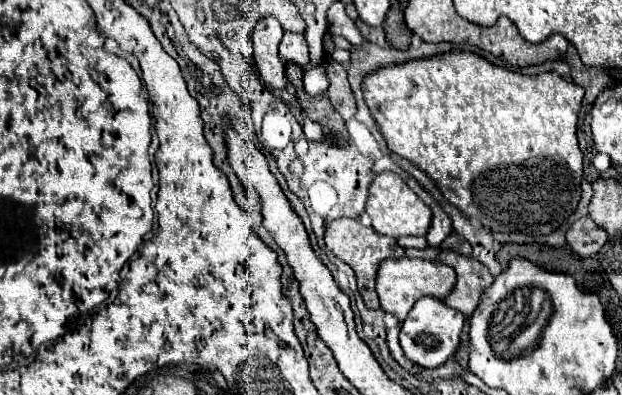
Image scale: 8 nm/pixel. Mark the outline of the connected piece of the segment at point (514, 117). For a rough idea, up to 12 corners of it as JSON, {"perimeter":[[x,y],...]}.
{"perimeter":[[438,53],[362,79],[388,149],[492,231],[580,201],[584,89]]}

